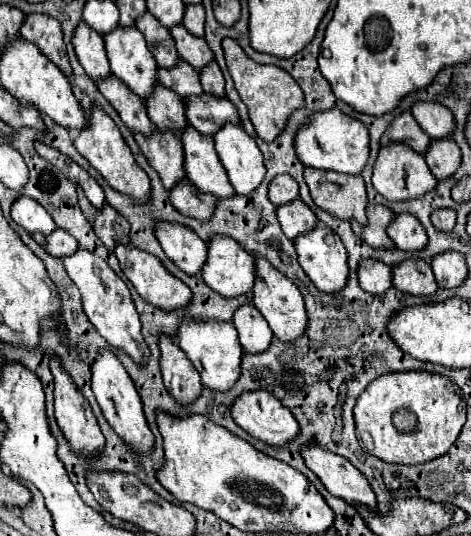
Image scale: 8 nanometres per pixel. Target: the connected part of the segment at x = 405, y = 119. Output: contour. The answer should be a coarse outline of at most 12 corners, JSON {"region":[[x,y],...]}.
{"region":[[412,112],[388,126],[382,146],[400,142],[424,154],[432,140]]}

